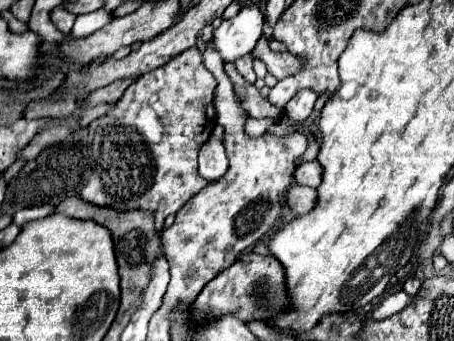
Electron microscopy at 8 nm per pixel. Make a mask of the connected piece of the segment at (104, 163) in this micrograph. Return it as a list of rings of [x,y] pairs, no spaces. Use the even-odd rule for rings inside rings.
[[[198,47],[186,49],[184,53],[172,57],[172,61],[168,61],[166,65],[154,69],[152,73],[138,77],[124,91],[122,99],[116,101],[114,107],[106,115],[98,117],[96,121],[92,121],[88,125],[88,141],[90,141],[90,151],[92,151],[92,175],[80,193],[82,199],[88,203],[94,203],[94,205],[114,207],[120,211],[128,211],[128,209],[154,211],[156,213],[156,227],[162,229],[164,219],[168,215],[176,213],[194,193],[198,193],[202,189],[204,183],[208,183],[206,179],[202,179],[198,175],[196,157],[198,157],[198,149],[202,147],[202,143],[212,133],[210,119],[216,119],[214,107],[212,107],[214,87],[216,87],[216,79],[204,67],[202,53],[198,51]],[[142,107],[152,107],[156,113],[160,113],[160,123],[164,127],[164,135],[162,135],[160,143],[148,143],[136,131],[134,115],[138,115],[138,111]]]

